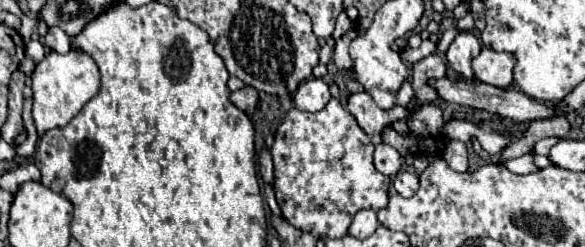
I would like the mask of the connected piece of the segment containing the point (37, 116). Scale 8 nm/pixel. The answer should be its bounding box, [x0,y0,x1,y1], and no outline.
[31,49,99,137]

